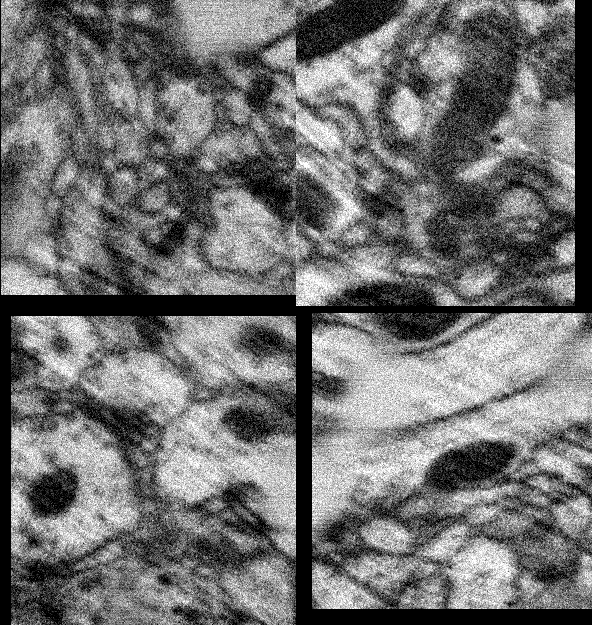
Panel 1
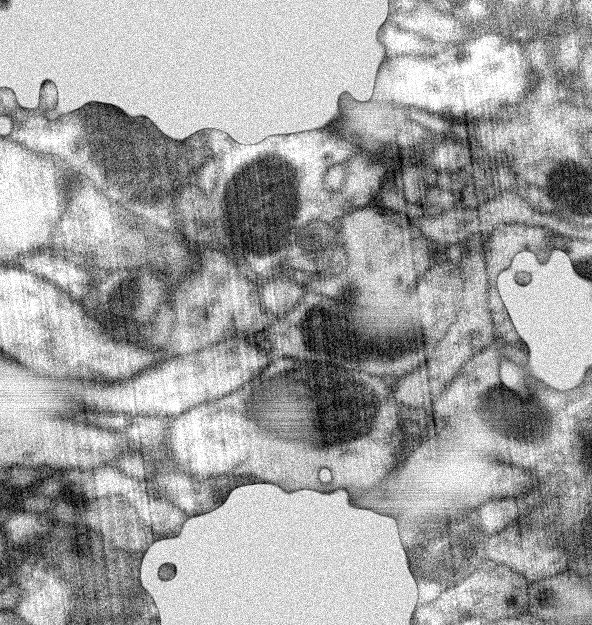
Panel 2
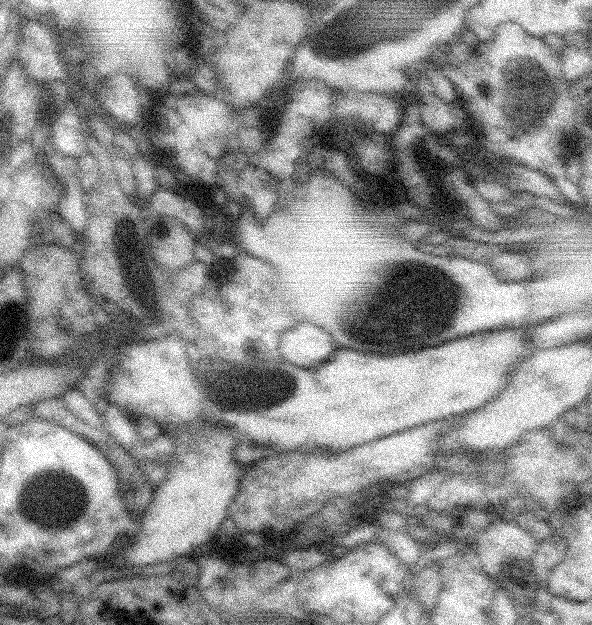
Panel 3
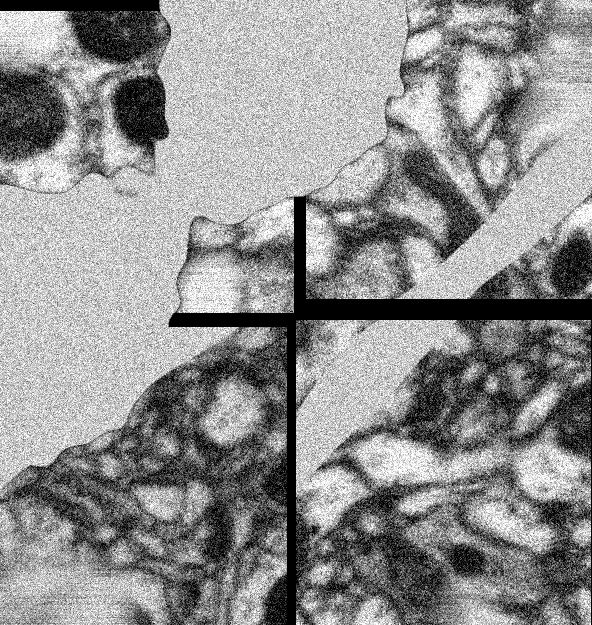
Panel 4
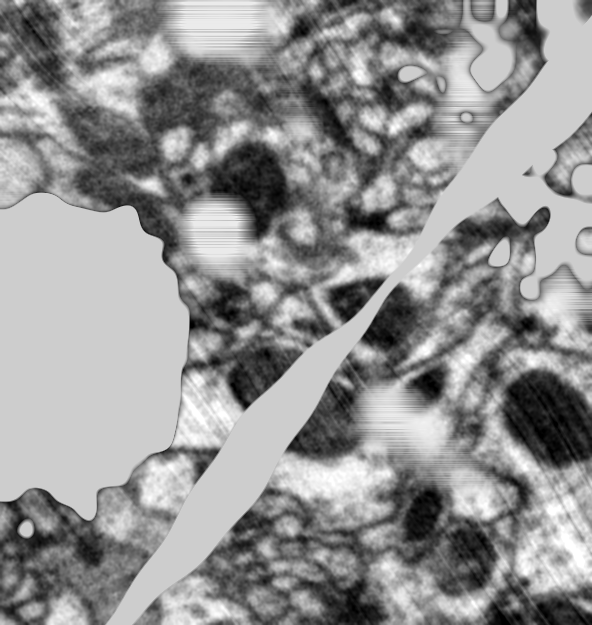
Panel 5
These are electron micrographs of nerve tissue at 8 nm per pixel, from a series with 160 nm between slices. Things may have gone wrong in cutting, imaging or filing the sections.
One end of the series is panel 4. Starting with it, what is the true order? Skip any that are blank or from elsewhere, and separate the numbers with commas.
4, 5, 2, 1, 3

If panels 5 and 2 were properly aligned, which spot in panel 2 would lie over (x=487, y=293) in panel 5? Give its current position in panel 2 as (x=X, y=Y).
(x=474, y=292)

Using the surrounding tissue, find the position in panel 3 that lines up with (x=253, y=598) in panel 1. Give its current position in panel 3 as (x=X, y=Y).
(x=256, y=611)

